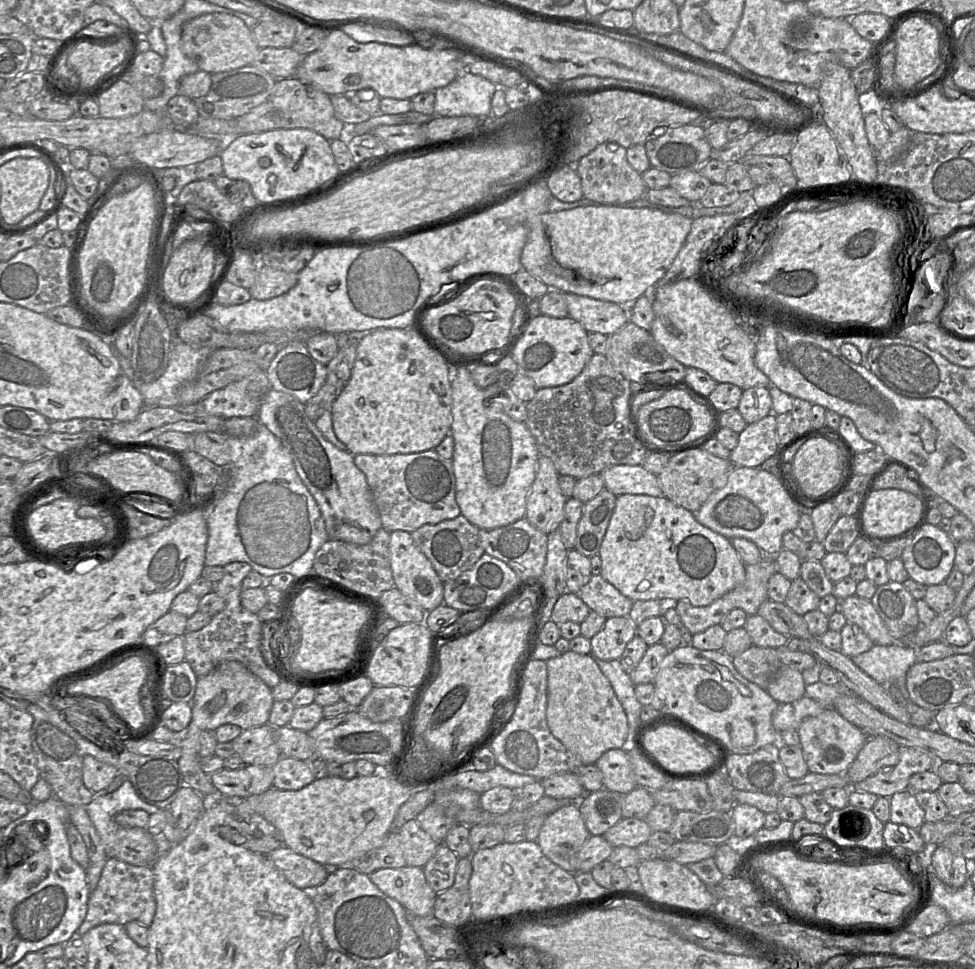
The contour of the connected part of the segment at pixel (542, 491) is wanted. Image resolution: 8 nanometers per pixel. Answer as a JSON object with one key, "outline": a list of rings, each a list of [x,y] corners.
{"outline":[[[540,456],[526,502],[525,518],[545,534],[557,530],[564,519],[567,498],[560,489],[558,478],[559,473],[552,460]]]}

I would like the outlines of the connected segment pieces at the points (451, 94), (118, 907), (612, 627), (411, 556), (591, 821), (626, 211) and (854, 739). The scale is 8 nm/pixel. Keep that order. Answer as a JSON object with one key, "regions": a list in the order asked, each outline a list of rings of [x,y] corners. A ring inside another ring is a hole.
{"regions":[[[[464,70],[450,84],[434,91],[434,116],[486,118],[491,114],[491,100],[497,88],[488,79]]],[[[108,858],[97,887],[90,892],[87,913],[77,933],[82,936],[91,928],[101,924],[116,923],[124,926],[130,921],[137,921],[148,928],[155,912],[156,900],[152,867],[135,866],[116,858]]],[[[628,616],[607,618],[602,629],[591,639],[591,655],[604,661],[619,660],[627,643],[637,634]]],[[[401,530],[390,532],[389,552],[394,587],[426,612],[444,603],[444,583],[428,558],[416,546],[411,533]]],[[[603,788],[576,802],[590,835],[602,836],[623,818],[623,796]]],[[[585,206],[559,212],[547,212],[532,219],[528,234],[528,240],[521,253],[522,268],[535,278],[545,283],[550,289],[563,293],[571,293],[579,296],[586,296],[596,300],[608,301],[628,307],[635,303],[641,296],[650,293],[672,265],[674,259],[683,246],[686,237],[691,229],[693,219],[677,213],[664,212],[661,209],[646,207],[621,207],[621,206]]],[[[825,708],[819,715],[805,718],[797,731],[808,770],[817,774],[843,774],[868,739],[866,733],[843,718],[834,708]]]]}

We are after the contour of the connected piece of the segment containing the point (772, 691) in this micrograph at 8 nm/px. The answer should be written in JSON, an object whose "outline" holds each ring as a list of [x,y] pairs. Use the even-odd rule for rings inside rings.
{"outline":[[[782,665],[770,682],[767,692],[778,703],[790,703],[805,696],[805,687],[799,670]]]}

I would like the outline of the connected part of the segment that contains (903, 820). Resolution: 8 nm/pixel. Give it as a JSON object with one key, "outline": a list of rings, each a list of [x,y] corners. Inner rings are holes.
{"outline":[[[909,789],[890,798],[890,821],[918,830],[925,822],[925,812]]]}

